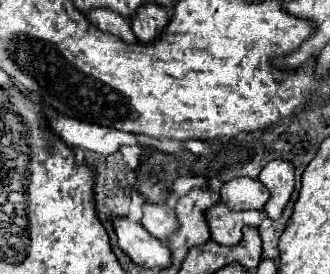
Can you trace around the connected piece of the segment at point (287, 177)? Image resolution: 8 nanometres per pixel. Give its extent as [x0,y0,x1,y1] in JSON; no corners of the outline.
[258,160,294,220]

